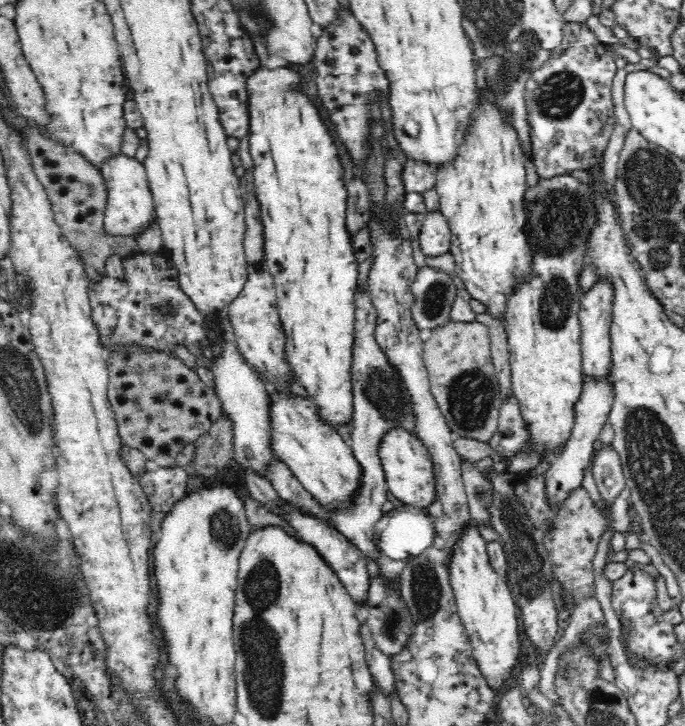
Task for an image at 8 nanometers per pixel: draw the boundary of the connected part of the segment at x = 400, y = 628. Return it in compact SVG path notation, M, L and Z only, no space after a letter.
M378 576L371 581L366 598L369 608L366 623L378 649L389 657L400 652L410 632L410 613L396 588L398 583L388 587Z

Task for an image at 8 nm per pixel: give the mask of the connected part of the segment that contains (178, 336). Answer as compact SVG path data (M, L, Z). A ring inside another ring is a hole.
M140 252L136 256L124 258L123 263L126 271L125 281L120 281L118 279L106 276L101 280L99 285L96 285L96 283L91 283L92 294L90 295L90 300L93 308L93 317L96 321L96 324L99 326L101 332L101 340L105 347L110 349L111 343L118 342L118 340L123 340L123 342L130 342L130 340L133 340L134 342L143 342L143 344L146 346L151 346L151 348L169 349L174 351L176 343L181 343L187 346L187 348L192 353L198 355L202 360L200 357L201 353L199 351L199 343L202 342L205 345L207 344L206 331L204 331L204 327L202 327L202 317L198 316L198 313L196 313L196 307L194 307L194 303L190 302L188 296L182 293L182 289L180 289L178 286L178 277L176 277L176 270L174 270L174 265L172 265L166 254L148 254Z

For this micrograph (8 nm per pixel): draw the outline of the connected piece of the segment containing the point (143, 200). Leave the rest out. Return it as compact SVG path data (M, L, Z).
M122 154L102 165L100 171L106 185L107 204L103 216L106 232L124 239L138 238L148 232L154 224L155 204L144 162Z

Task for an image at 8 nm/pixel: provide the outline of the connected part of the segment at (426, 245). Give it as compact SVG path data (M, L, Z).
M427 211L419 232L419 242L426 257L438 258L449 253L451 230L444 215L438 211Z

